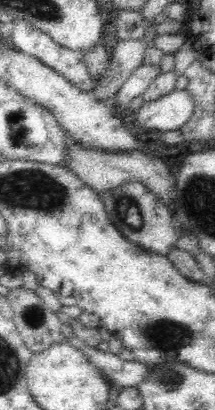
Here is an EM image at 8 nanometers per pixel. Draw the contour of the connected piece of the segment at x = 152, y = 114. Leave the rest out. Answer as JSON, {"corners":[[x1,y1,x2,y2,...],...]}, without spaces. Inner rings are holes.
{"corners":[[186,89,174,90,155,101,147,101,139,109,134,109,134,120,139,127,168,132,179,130,189,121,195,109,193,96]]}

